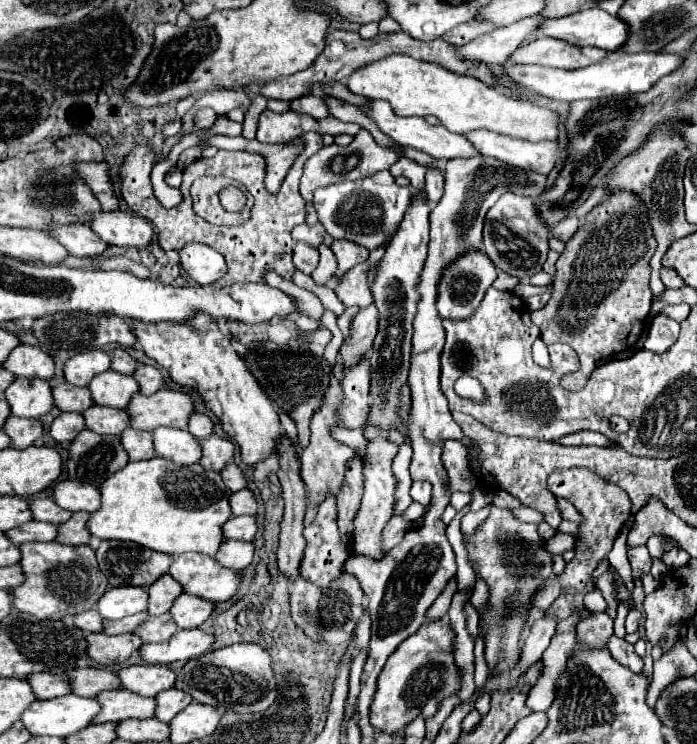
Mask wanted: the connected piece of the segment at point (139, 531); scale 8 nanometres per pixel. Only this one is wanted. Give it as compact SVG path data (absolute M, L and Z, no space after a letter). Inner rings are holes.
M152 458L142 462L128 462L128 466L100 486L102 508L88 520L90 534L102 540L130 540L156 552L166 552L172 556L184 552L200 552L214 556L224 542L222 526L232 518L230 510L230 490L222 482L218 472L204 470L200 464L180 466L166 458ZM176 484L184 484L186 490L176 490Z

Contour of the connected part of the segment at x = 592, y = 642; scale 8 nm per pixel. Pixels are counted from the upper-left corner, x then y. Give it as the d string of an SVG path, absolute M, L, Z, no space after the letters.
M596 612L596 614L592 614L590 618L586 618L578 624L576 640L582 640L590 648L596 648L596 646L604 648L606 640L612 634L612 624L614 624L614 620L608 614L598 614Z

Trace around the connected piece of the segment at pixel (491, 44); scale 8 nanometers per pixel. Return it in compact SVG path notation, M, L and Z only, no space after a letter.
M532 16L518 24L510 24L506 28L498 28L494 32L482 34L480 38L460 46L458 54L462 60L476 62L476 64L488 64L488 66L500 64L510 56L514 48L518 48L534 32L534 24L538 24L538 20L544 18Z

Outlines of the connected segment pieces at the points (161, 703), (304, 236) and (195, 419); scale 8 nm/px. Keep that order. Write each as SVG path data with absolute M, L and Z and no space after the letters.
M170 688L166 692L160 692L156 696L158 700L158 712L156 712L156 718L162 720L162 722L170 722L178 712L182 712L188 704L194 702L194 698L178 688Z
M306 222L298 224L298 226L292 228L292 238L296 242L308 242L312 246L318 246L324 240L324 226L320 222L316 222L316 224L306 224Z
M194 412L194 416L190 418L190 424L188 424L188 432L190 432L194 438L204 440L204 438L212 436L212 430L214 430L214 422L212 422L206 414Z

